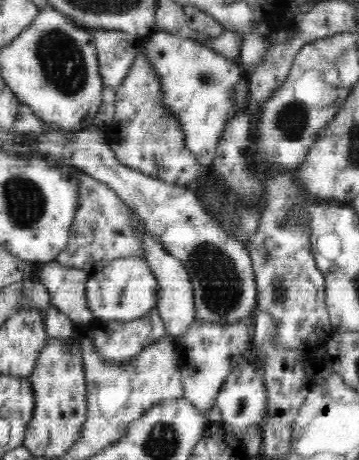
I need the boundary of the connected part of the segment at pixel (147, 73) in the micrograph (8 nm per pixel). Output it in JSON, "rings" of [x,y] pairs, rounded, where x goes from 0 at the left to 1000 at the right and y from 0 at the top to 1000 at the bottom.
{"rings":[[[393,83],[384,115],[343,178],[323,191],[323,224],[312,274],[318,287],[301,304],[326,350],[359,367],[407,383],[443,387],[504,407],[538,402],[552,387],[582,378],[579,363],[560,359],[515,320],[515,293],[487,250],[465,246],[454,228],[448,172],[398,115],[404,83]]]}

